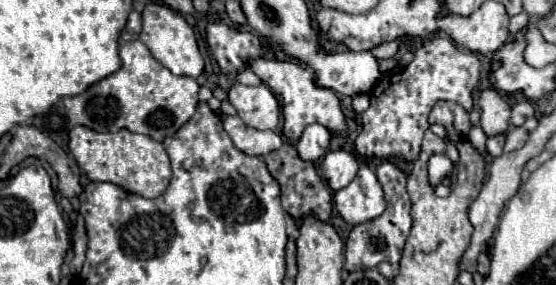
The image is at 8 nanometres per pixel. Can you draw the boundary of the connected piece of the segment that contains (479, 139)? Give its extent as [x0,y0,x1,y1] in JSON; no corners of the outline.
[469,126,487,156]

